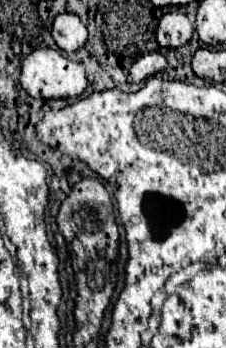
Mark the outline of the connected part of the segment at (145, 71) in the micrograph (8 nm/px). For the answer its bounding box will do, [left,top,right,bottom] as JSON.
[130,53,166,83]

